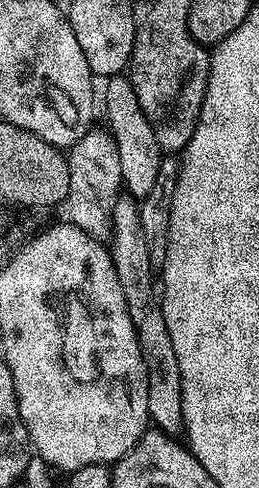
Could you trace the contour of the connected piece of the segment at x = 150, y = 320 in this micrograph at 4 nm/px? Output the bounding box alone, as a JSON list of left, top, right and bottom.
[111,194,185,437]

